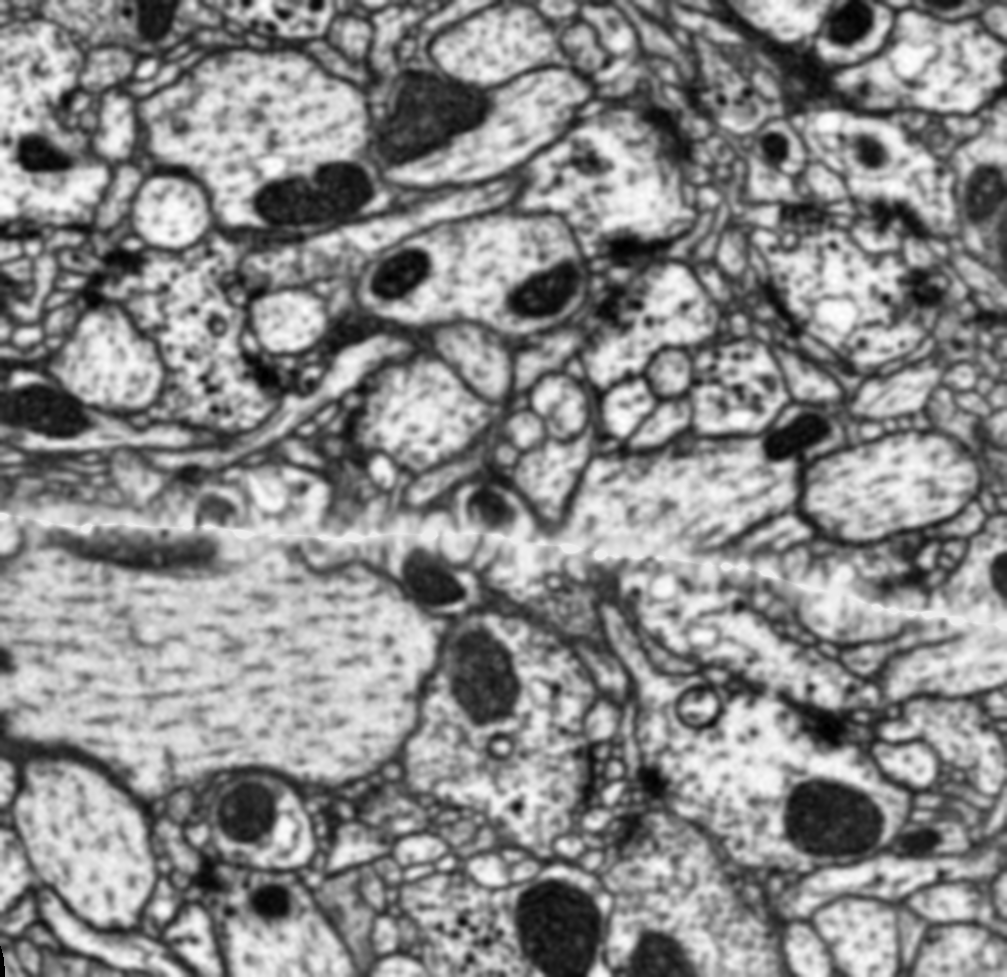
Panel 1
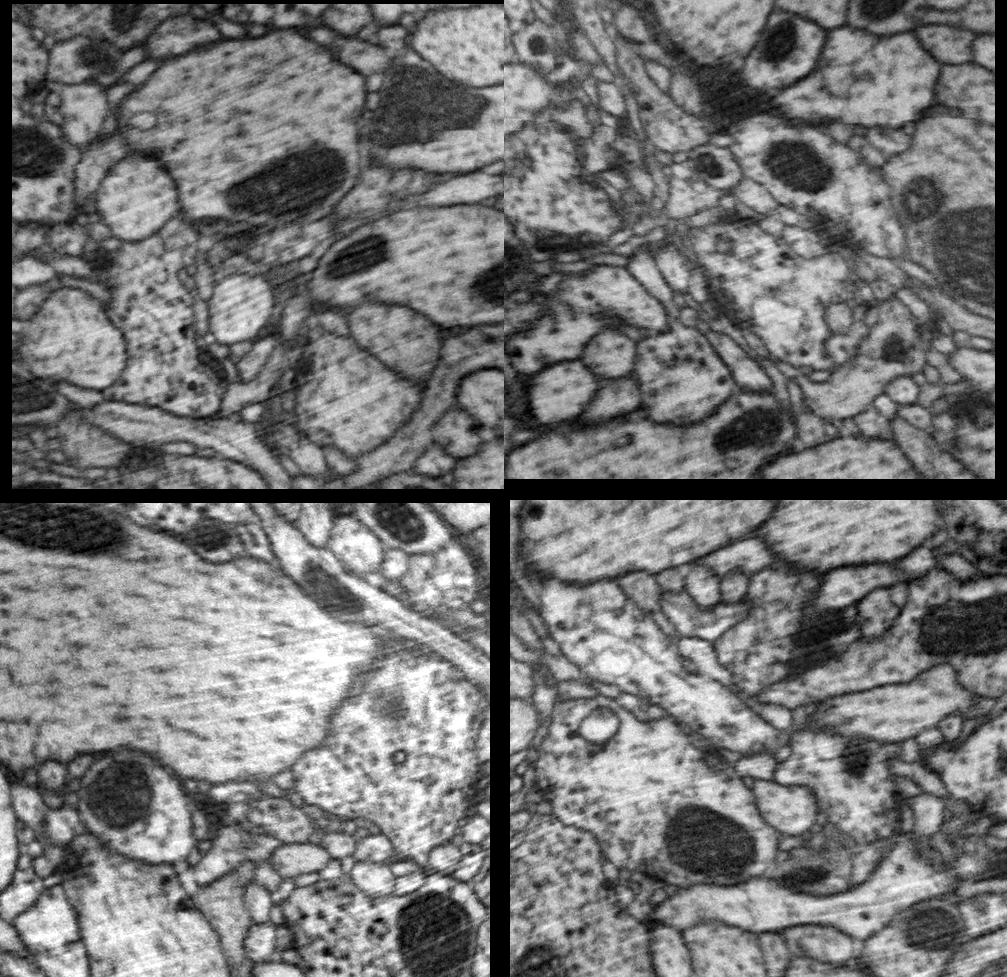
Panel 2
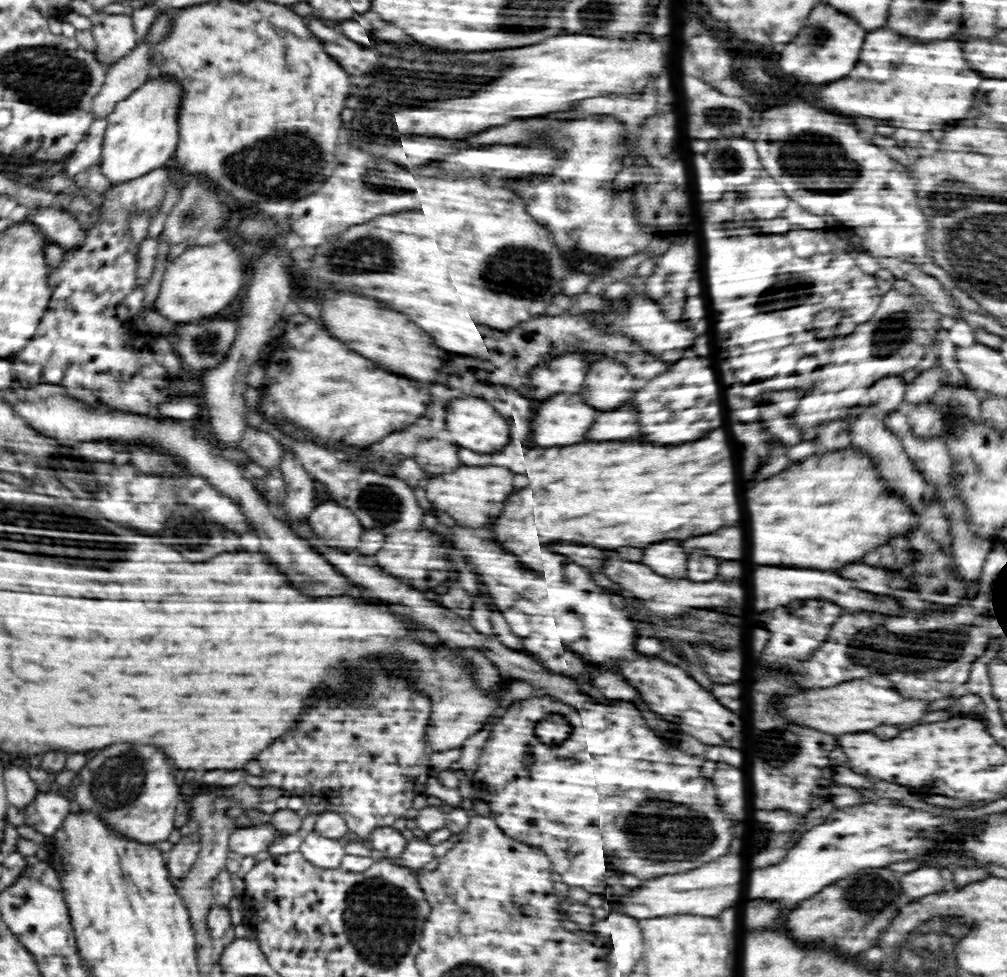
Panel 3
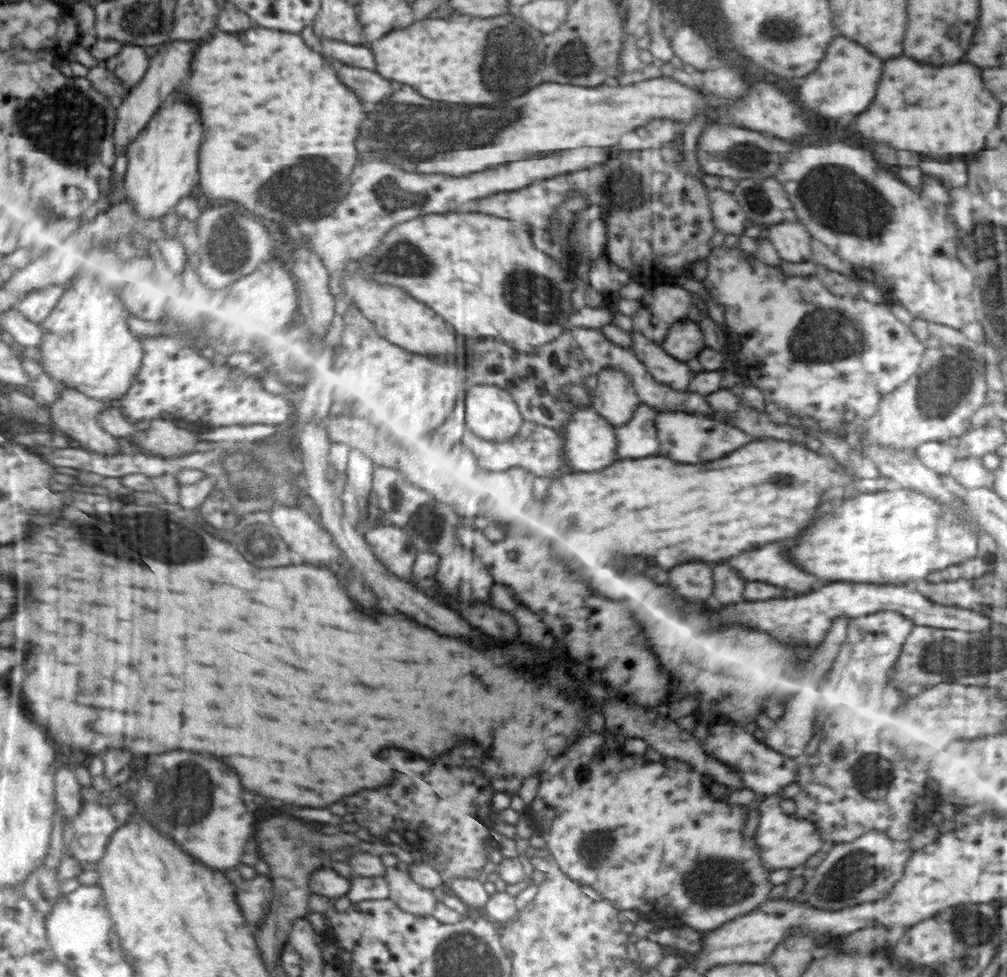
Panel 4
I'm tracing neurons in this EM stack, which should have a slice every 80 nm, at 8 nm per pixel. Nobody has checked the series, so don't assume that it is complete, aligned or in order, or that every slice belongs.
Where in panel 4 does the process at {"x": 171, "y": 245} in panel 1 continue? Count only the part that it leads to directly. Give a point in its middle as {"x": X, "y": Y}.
{"x": 163, "y": 164}

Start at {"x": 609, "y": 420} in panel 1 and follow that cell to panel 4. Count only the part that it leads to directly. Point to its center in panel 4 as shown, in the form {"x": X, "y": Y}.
{"x": 590, "y": 443}

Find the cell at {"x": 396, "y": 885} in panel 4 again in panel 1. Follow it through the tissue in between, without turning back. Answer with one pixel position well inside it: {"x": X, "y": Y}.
{"x": 488, "y": 869}

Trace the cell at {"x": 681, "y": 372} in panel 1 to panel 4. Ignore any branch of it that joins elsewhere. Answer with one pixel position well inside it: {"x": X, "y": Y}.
{"x": 616, "y": 400}

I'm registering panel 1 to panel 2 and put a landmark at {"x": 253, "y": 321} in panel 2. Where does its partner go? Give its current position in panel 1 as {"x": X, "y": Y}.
{"x": 310, "y": 327}

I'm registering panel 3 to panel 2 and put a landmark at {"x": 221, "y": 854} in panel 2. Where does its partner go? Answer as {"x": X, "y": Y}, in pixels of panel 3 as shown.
{"x": 195, "y": 839}

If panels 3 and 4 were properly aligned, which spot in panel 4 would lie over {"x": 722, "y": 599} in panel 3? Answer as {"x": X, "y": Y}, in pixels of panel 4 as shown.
{"x": 749, "y": 628}

